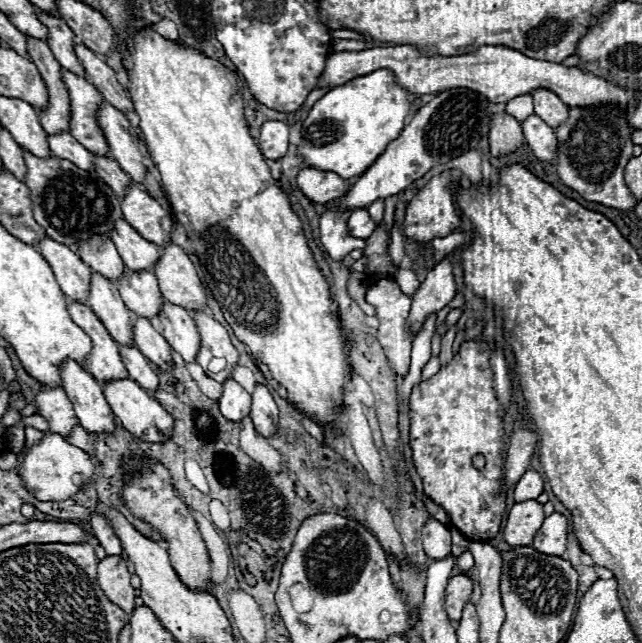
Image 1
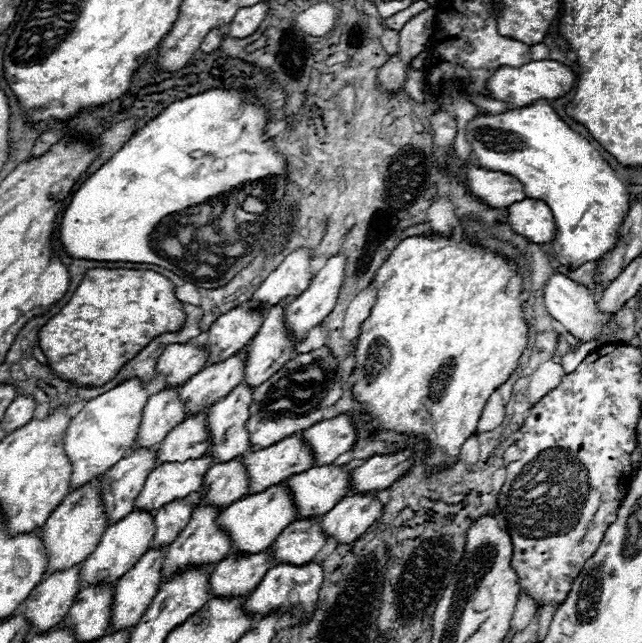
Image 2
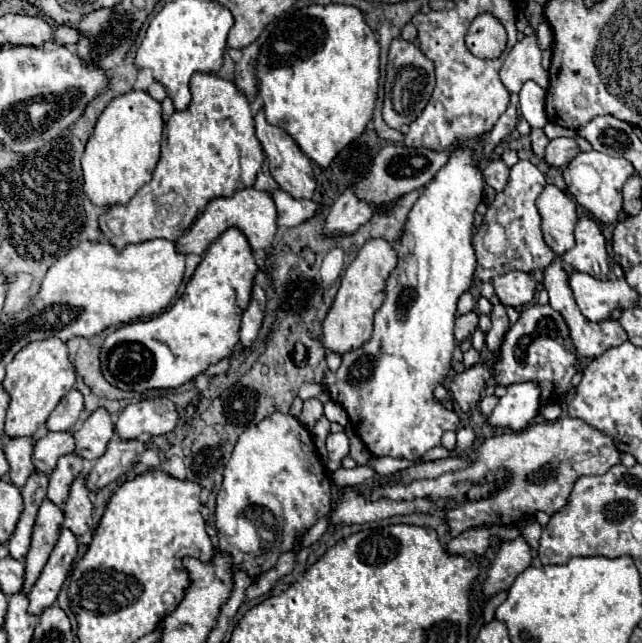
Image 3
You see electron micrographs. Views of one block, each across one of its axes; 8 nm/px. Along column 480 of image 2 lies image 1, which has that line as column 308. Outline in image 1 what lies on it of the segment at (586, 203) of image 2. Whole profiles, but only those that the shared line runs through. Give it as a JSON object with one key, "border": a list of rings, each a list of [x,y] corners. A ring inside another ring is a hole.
{"border":[[[386,69],[332,88],[314,104],[308,118],[302,122],[300,156],[310,168],[336,172],[344,180],[364,174],[386,146],[400,136],[410,112],[408,94],[410,92],[396,84],[393,72]]]}

